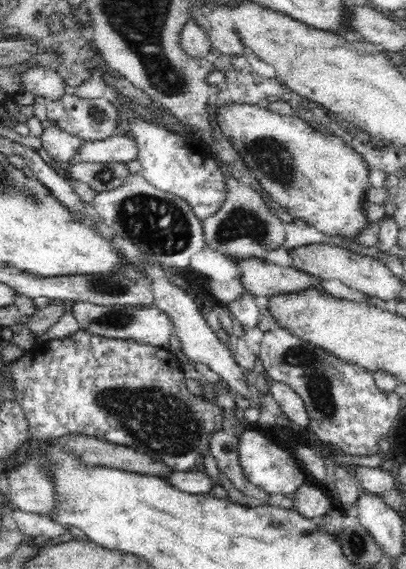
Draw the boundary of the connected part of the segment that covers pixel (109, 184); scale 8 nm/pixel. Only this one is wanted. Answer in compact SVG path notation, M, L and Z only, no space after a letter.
M77 162L66 169L68 178L88 184L95 193L116 190L130 174L123 162Z

